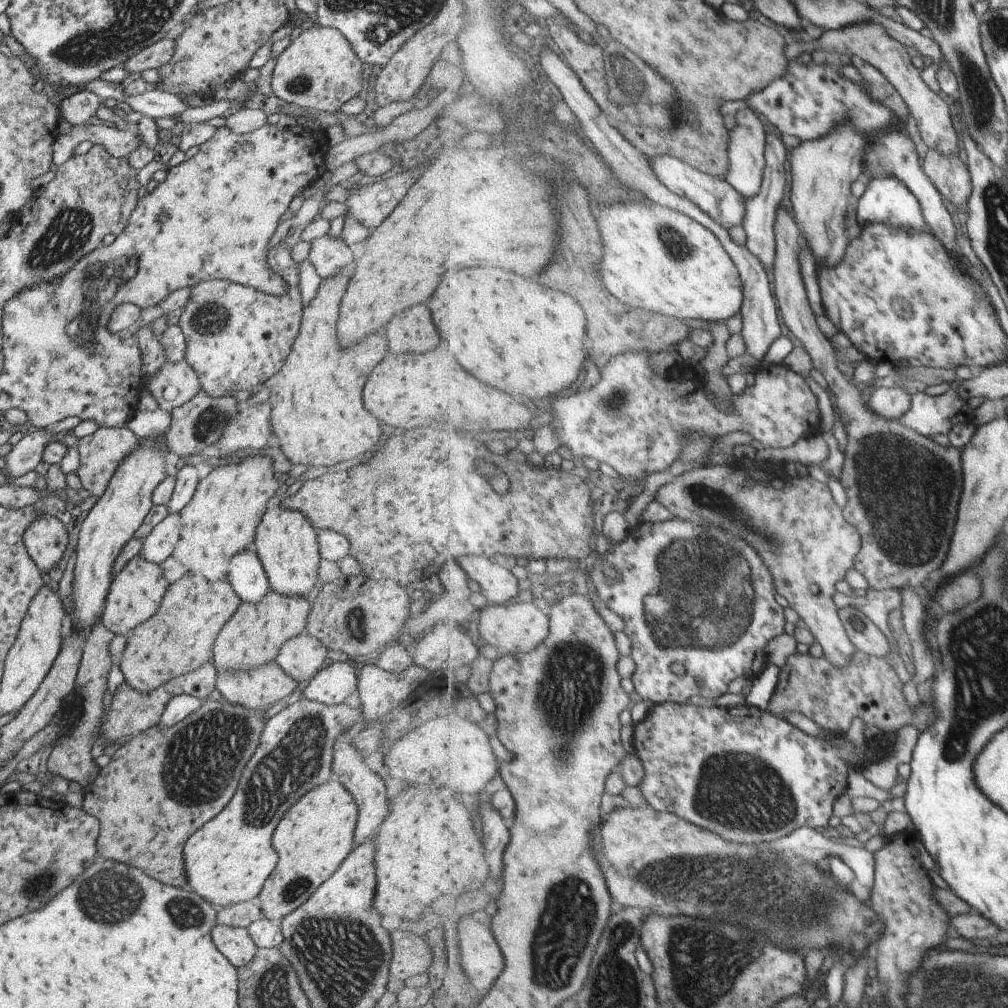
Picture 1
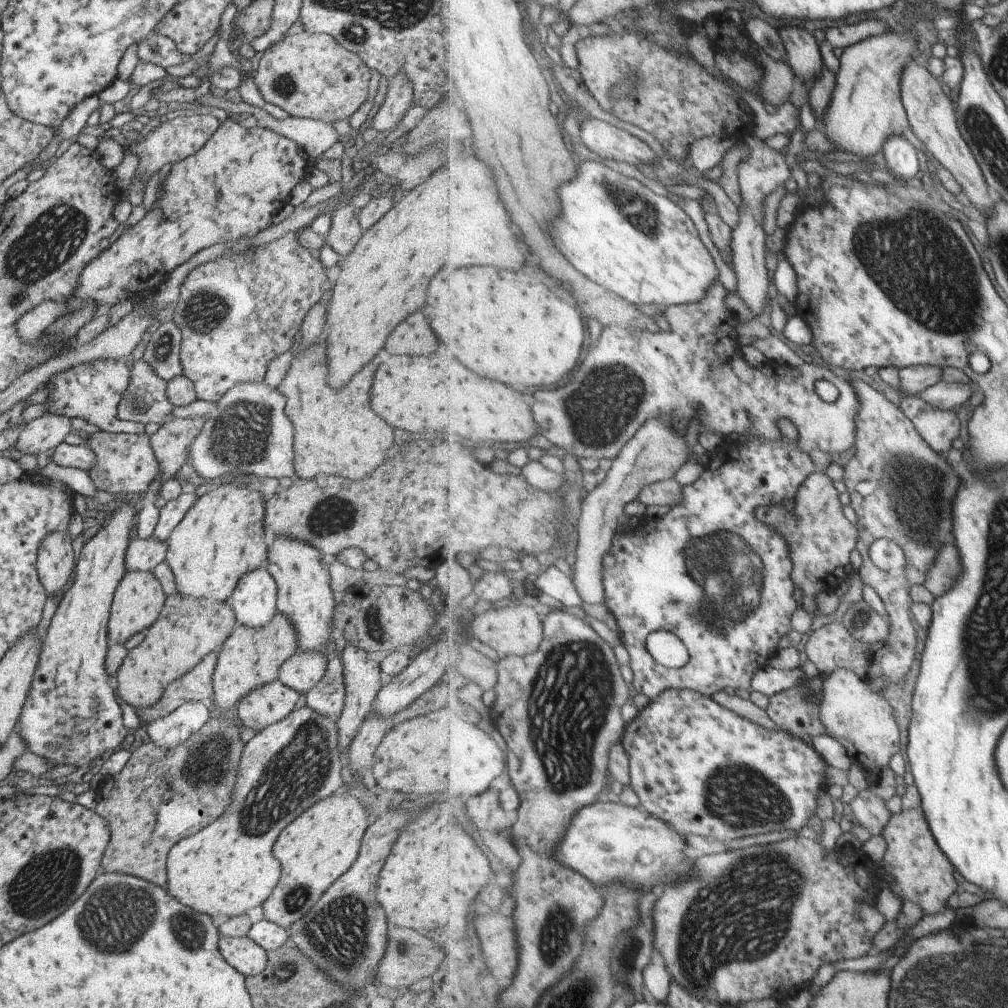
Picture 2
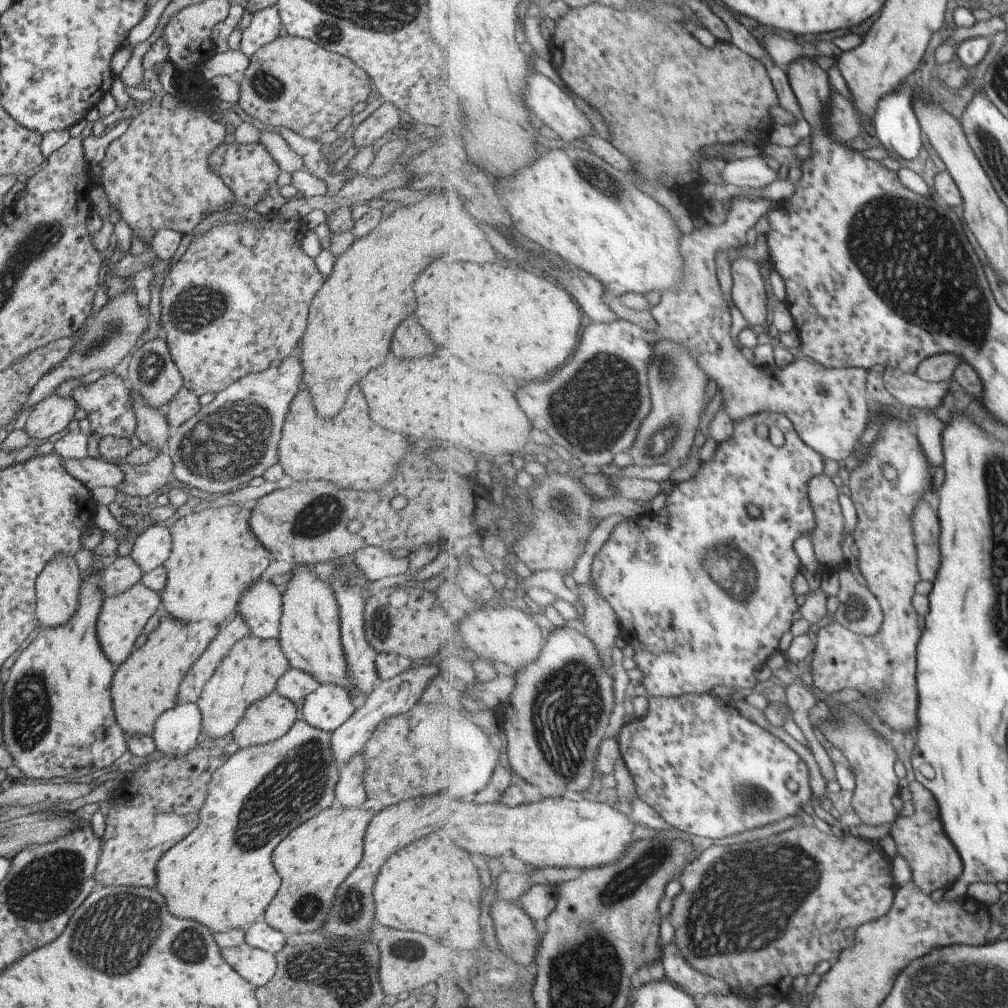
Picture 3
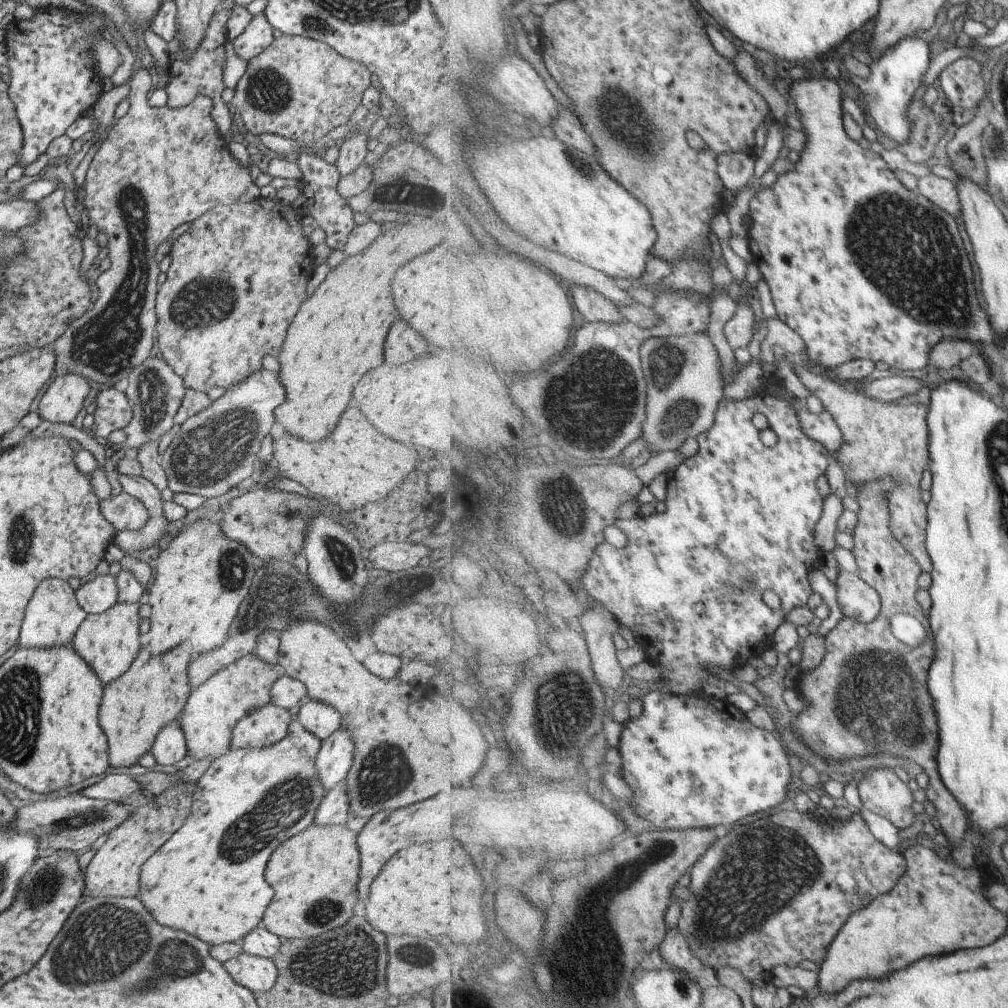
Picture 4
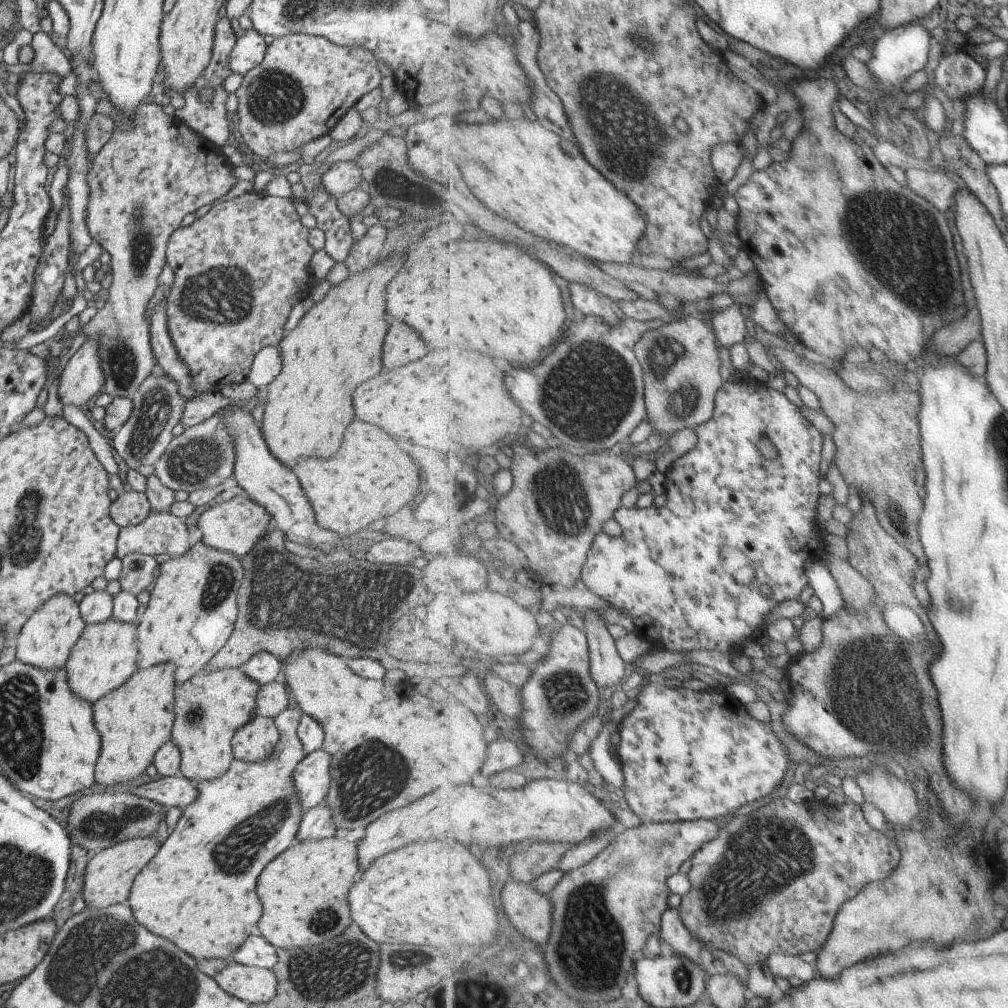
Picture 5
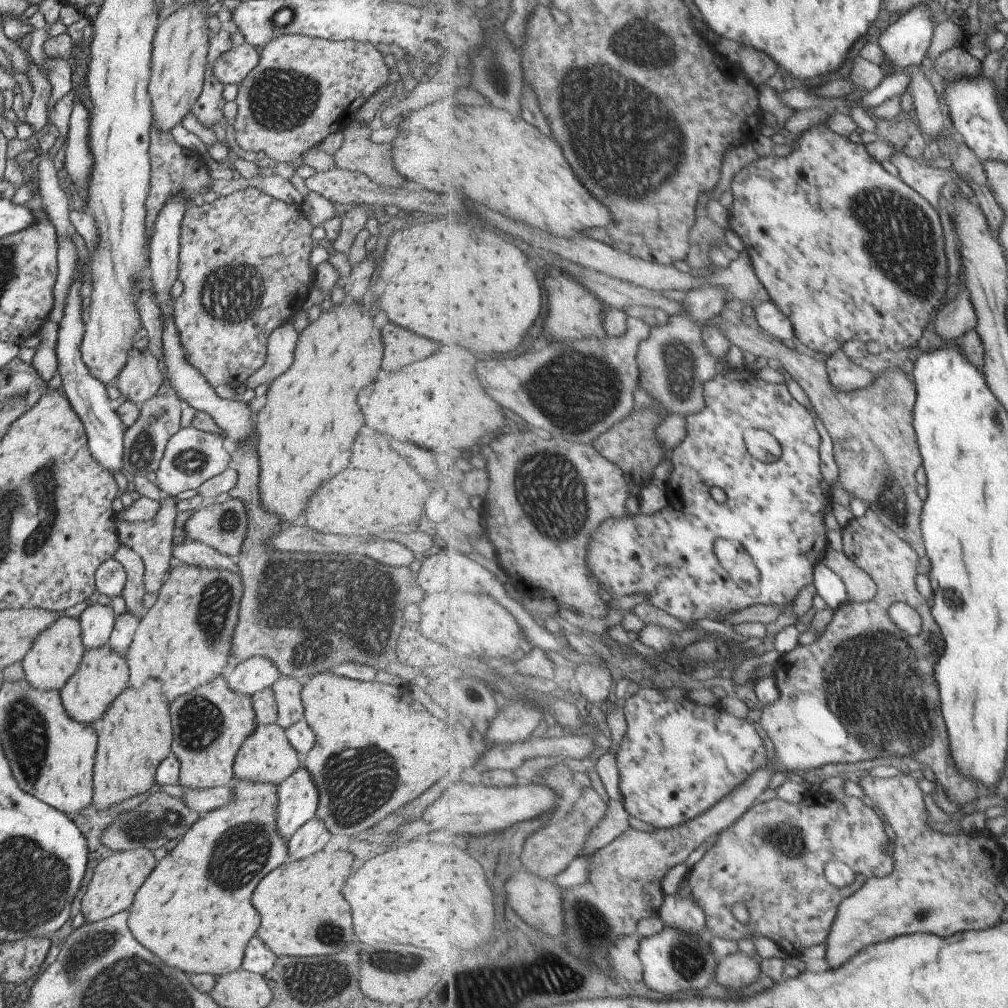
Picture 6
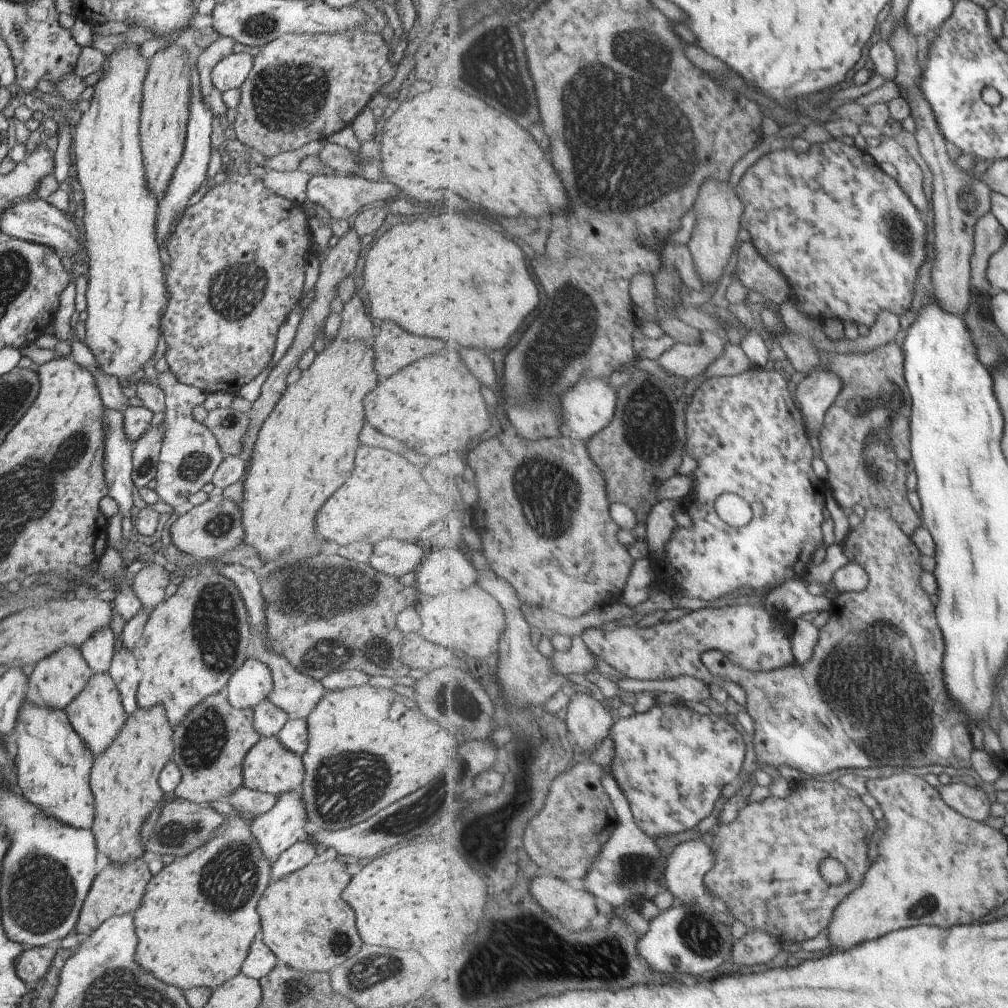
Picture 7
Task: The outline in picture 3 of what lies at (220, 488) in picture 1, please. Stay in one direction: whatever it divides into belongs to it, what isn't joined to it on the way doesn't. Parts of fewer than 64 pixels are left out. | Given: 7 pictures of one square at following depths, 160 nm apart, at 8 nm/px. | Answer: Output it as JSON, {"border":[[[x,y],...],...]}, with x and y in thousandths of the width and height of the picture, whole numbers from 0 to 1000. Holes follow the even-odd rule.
{"border":[[[219,498],[207,505],[198,502],[191,508],[184,507],[169,522],[170,542],[166,554],[161,558],[164,563],[165,576],[159,590],[159,603],[168,611],[176,611],[180,617],[189,617],[191,611],[217,611],[225,613],[235,599],[237,589],[253,574],[257,574],[267,556],[265,545],[248,528],[246,514],[248,506],[236,503],[231,498]],[[217,577],[221,583],[213,583]]]}

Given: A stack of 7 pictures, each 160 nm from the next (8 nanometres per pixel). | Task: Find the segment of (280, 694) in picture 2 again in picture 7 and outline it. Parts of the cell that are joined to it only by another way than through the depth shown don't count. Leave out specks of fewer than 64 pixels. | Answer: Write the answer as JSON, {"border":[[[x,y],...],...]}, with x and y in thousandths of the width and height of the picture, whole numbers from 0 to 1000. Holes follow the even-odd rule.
{"border":[[[257,731],[257,734],[247,742],[240,754],[240,779],[247,784],[259,785],[276,789],[293,784],[300,777],[301,759],[297,749],[283,742],[274,732]]]}

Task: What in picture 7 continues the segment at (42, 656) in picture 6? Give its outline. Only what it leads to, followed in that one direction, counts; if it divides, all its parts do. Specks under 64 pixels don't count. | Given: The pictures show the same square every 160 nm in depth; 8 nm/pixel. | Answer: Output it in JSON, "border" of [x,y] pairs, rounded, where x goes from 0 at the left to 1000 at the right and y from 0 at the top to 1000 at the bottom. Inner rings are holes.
{"border":[[[60,641],[59,644],[54,645],[45,653],[41,653],[33,661],[33,665],[27,672],[29,685],[27,685],[25,692],[37,700],[63,704],[67,696],[71,695],[71,692],[84,681],[84,677],[87,676],[91,668],[75,641]]]}

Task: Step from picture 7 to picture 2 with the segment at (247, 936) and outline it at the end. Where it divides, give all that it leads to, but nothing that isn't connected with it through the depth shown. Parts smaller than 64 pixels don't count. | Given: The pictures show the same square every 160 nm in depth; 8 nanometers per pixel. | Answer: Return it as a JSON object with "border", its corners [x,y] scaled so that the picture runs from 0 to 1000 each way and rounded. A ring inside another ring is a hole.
{"border":[[[302,699],[291,701],[284,711],[259,723],[242,738],[228,797],[223,804],[211,815],[181,831],[168,842],[166,885],[180,897],[189,899],[189,903],[207,908],[211,915],[245,907],[247,901],[259,899],[278,870],[278,857],[269,847],[275,827],[312,796],[338,783],[339,765],[340,755],[335,744],[332,713],[318,710],[313,703]]]}

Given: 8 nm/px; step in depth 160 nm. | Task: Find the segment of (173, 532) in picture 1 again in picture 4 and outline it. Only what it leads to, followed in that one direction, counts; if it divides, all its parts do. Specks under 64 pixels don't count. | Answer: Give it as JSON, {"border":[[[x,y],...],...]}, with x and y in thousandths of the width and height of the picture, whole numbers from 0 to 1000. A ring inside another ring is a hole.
{"border":[[[108,568],[96,570],[79,579],[73,586],[76,599],[85,609],[98,609],[115,598],[117,583],[114,572]]]}

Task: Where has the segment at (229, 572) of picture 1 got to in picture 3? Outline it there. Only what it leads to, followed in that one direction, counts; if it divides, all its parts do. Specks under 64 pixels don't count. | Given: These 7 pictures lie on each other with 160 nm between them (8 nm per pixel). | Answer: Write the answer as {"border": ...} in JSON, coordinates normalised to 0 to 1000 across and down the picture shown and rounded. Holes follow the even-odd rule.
{"border":[[[253,574],[237,591],[235,607],[244,617],[248,629],[258,634],[276,633],[276,619],[278,616],[279,587],[271,581],[267,574]]]}

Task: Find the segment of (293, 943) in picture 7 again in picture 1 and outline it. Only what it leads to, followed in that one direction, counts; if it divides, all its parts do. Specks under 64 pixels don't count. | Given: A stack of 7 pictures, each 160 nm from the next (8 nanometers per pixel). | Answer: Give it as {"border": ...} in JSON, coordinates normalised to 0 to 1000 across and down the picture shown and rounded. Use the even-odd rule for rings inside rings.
{"border":[[[322,775],[306,784],[281,808],[271,823],[269,837],[275,843],[275,859],[262,873],[256,885],[259,910],[277,917],[283,907],[301,897],[312,883],[326,871],[338,857],[338,853],[350,841],[350,819],[354,801],[346,785],[333,775]]]}

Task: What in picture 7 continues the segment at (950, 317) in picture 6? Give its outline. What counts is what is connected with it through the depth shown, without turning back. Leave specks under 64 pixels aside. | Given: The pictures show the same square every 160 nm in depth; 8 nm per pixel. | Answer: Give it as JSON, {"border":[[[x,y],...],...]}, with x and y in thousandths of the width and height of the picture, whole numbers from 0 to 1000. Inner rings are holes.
{"border":[[[894,18],[891,26],[883,37],[883,45],[889,52],[891,60],[891,74],[888,82],[894,95],[904,106],[904,115],[909,123],[908,137],[912,143],[913,153],[921,161],[926,175],[925,206],[928,214],[928,286],[926,293],[929,300],[938,311],[955,314],[962,307],[964,300],[964,262],[963,257],[967,248],[968,222],[984,208],[982,188],[966,173],[964,176],[941,157],[939,138],[933,128],[929,113],[923,101],[915,92],[913,81],[917,76],[916,64],[912,62],[912,44],[907,34],[902,32]]]}

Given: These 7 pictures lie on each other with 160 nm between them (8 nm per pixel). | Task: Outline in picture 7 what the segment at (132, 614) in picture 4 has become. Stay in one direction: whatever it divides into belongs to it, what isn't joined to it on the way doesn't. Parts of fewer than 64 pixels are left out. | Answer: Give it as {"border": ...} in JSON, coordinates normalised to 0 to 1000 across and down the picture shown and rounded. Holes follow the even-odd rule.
{"border":[[[106,667],[91,668],[84,681],[67,696],[63,705],[70,722],[84,736],[92,753],[102,743],[107,742],[125,711],[114,677]]]}

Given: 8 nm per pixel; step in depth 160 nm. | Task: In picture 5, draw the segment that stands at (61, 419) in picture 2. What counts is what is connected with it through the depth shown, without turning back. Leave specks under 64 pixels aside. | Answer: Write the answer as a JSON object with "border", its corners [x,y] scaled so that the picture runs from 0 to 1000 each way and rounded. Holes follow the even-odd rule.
{"border":[[[97,334],[84,337],[66,357],[56,378],[57,395],[63,403],[70,401],[83,406],[102,388],[103,377],[96,344]]]}

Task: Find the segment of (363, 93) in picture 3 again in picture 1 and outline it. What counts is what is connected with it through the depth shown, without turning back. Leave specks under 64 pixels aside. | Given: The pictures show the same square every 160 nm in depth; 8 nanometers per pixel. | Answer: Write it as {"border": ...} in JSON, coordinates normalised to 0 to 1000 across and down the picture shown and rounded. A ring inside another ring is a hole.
{"border":[[[307,26],[274,57],[268,75],[270,95],[289,104],[330,112],[338,103],[356,93],[360,66],[335,30]]]}

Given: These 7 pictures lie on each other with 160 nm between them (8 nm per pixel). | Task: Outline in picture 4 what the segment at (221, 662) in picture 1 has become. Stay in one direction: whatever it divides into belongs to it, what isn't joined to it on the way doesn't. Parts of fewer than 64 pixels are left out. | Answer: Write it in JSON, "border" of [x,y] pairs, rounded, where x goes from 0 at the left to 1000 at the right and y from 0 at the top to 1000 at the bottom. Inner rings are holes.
{"border":[[[245,648],[225,661],[218,663],[199,681],[195,681],[182,702],[177,717],[181,722],[186,748],[199,754],[204,750],[219,750],[228,740],[228,730],[233,717],[247,705],[268,696],[270,679],[277,670],[274,665],[253,648]]]}

